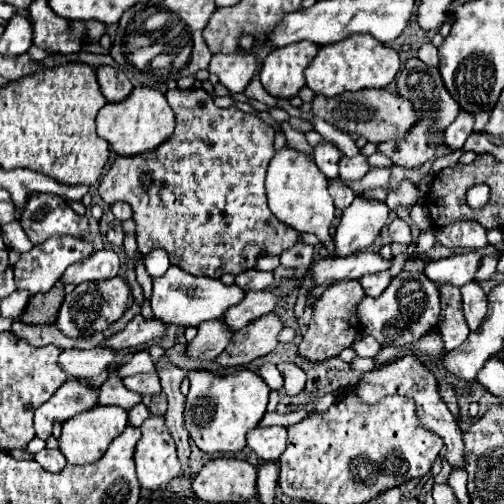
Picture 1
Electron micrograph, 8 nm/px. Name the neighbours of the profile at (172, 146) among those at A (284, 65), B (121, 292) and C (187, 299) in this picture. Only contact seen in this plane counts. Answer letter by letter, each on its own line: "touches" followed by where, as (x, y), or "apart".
A: apart
B: apart
C: touches (194, 275)

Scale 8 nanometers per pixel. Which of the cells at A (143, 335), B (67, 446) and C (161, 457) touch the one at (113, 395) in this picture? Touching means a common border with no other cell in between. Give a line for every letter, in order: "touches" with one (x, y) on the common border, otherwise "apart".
A: apart
B: touches (113, 406)
C: apart

